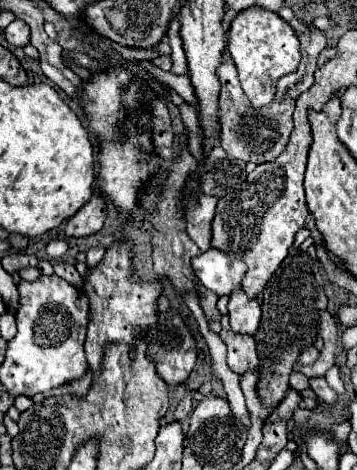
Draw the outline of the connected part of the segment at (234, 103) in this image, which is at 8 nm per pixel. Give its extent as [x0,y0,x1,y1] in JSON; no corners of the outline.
[219,29,327,163]

